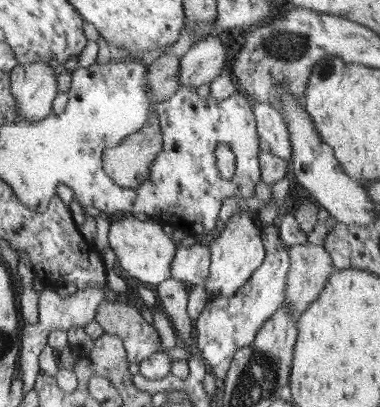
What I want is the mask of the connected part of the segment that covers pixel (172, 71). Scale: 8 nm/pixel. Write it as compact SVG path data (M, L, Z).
M172 51L165 52L148 67L147 80L154 103L168 99L183 86L180 81L181 63L182 55Z

